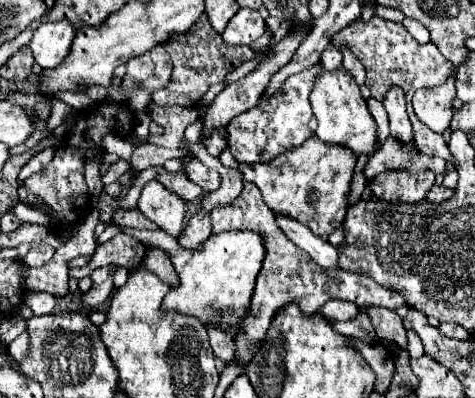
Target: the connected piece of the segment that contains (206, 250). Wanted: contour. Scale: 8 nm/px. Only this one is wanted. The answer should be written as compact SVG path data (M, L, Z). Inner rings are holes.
M133 230L131 236L139 238L141 242L157 242L159 248L169 252L175 270L179 272L181 286L173 288L165 300L165 310L179 310L179 312L191 312L191 316L197 316L203 324L209 324L215 312L221 312L221 328L235 338L239 334L239 320L243 320L243 308L247 308L247 300L251 300L251 292L255 286L255 278L261 270L261 264L265 260L265 244L263 236L253 230L235 230L235 232L221 232L215 236L209 236L201 248L189 250L183 248L173 236L167 236L163 230Z

